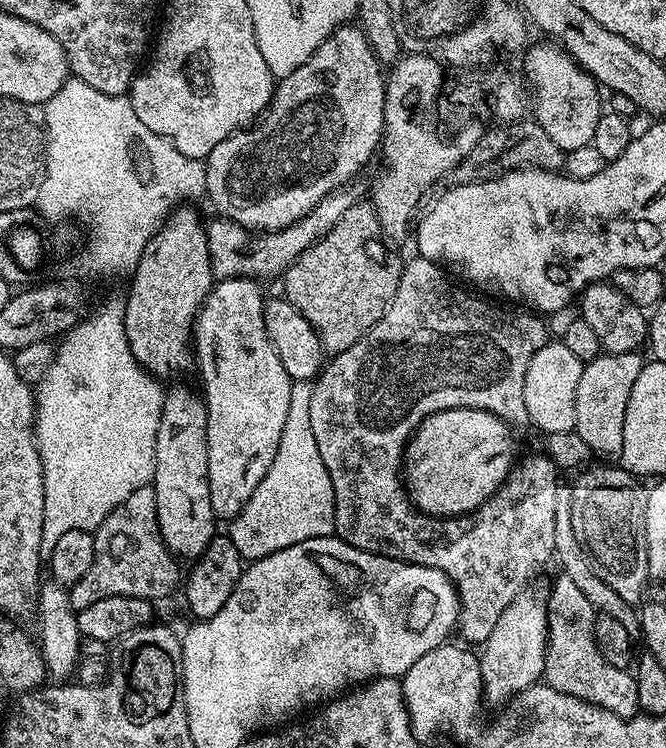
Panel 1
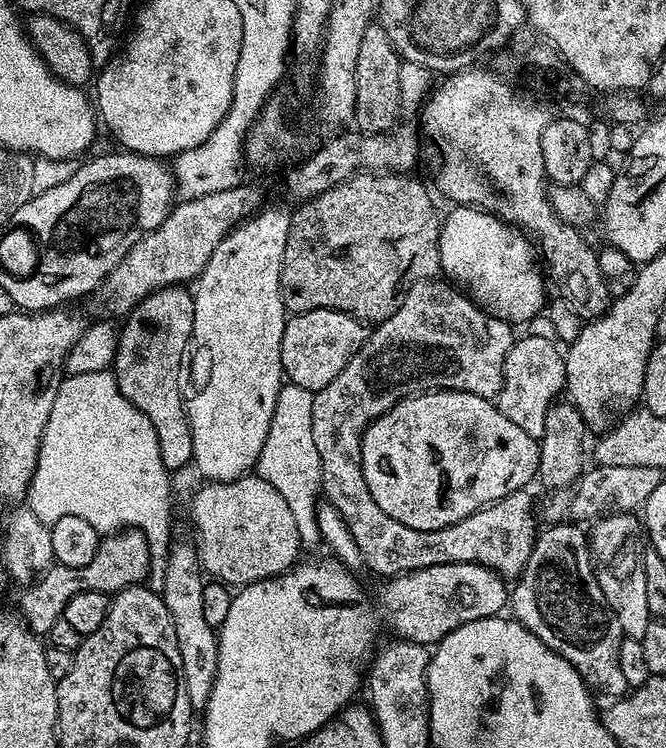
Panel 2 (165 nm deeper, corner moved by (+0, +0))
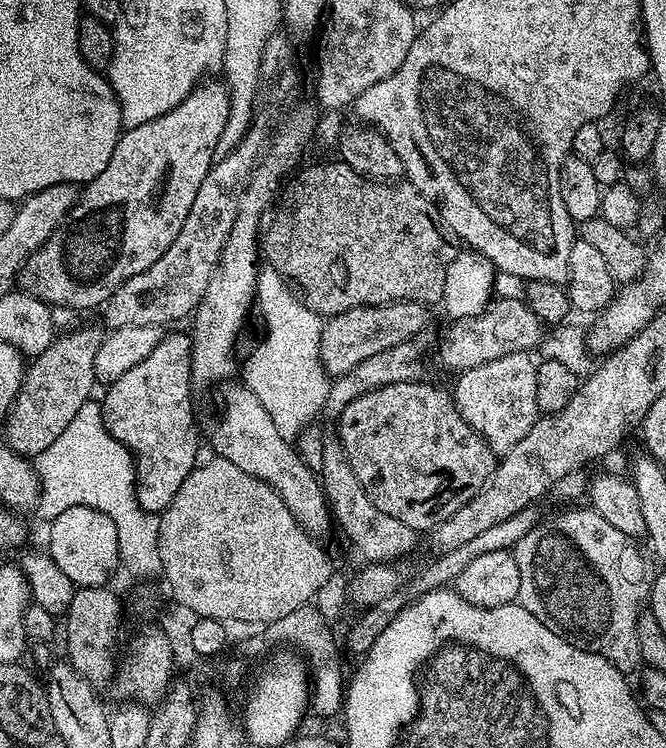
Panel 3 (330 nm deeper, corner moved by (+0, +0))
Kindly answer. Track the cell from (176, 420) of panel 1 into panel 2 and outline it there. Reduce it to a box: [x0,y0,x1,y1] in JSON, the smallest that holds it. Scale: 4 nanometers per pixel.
[162,543,218,710]

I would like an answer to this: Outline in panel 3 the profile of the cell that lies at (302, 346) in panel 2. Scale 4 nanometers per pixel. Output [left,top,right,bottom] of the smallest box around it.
[320,300,428,378]

